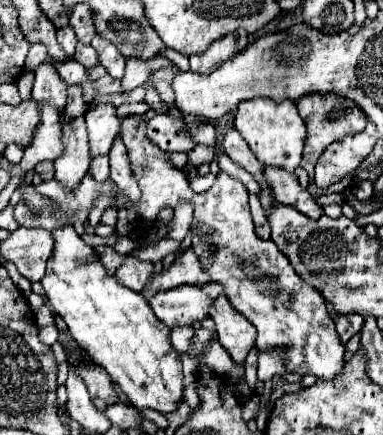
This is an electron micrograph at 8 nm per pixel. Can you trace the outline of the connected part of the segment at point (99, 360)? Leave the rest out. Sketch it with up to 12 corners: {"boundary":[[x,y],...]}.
{"boundary":[[73,226],[41,284],[75,342],[139,410],[175,412],[171,330]]}

